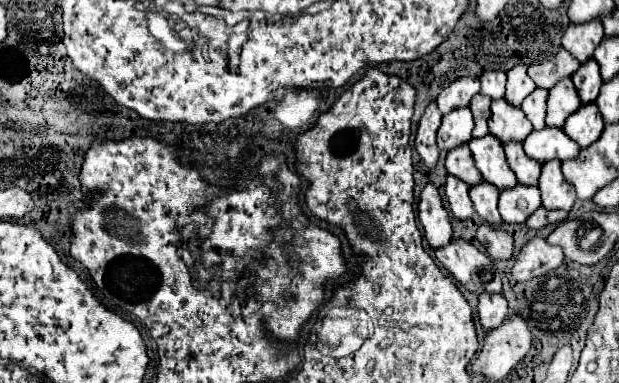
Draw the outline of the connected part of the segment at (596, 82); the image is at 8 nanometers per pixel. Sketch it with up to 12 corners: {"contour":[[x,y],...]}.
{"contour":[[595,60],[571,80],[585,106],[597,100],[603,80]]}

